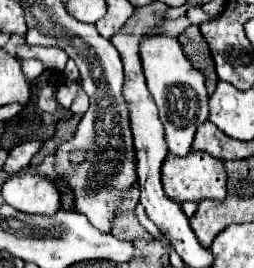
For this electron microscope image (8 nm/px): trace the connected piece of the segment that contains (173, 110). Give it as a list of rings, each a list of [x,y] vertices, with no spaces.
[[[146,36],[140,42],[140,60],[148,90],[158,104],[160,120],[166,128],[168,152],[174,156],[186,156],[190,152],[196,128],[208,118],[208,96],[204,76],[192,68],[192,64],[182,52],[180,42],[170,36]]]

